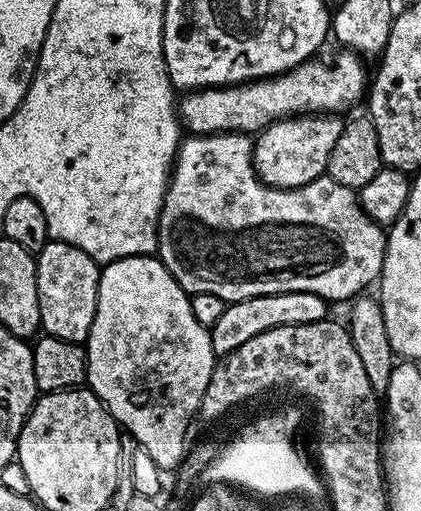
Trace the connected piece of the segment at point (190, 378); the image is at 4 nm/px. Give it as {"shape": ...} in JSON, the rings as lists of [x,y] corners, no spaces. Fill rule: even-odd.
{"shape":[[[159,256],[123,257],[100,270],[98,307],[86,342],[88,375],[86,385],[104,404],[121,430],[127,431],[139,448],[150,454],[162,471],[175,470],[183,459],[188,428],[200,412],[206,383],[216,369],[218,354],[212,350],[212,335],[194,319],[192,298],[170,275]]]}

